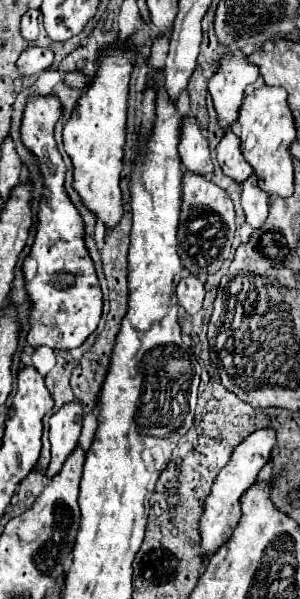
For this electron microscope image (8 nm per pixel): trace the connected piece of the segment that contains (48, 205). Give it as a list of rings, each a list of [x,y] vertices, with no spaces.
[[[34,95],[24,107],[20,137],[24,147],[36,155],[44,189],[38,205],[36,237],[28,257],[22,263],[26,295],[30,299],[30,331],[26,335],[32,347],[48,345],[52,349],[80,347],[98,327],[102,315],[102,291],[94,263],[84,245],[82,217],[64,191],[64,161],[54,141],[54,125],[62,115],[62,103],[56,95]]]

